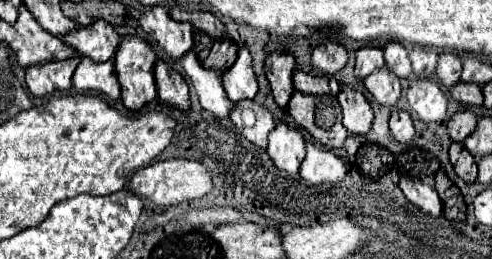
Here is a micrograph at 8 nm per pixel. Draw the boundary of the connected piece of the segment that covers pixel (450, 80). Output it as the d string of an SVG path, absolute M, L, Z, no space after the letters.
M443 51L435 75L447 89L453 89L461 81L461 59L453 51Z

